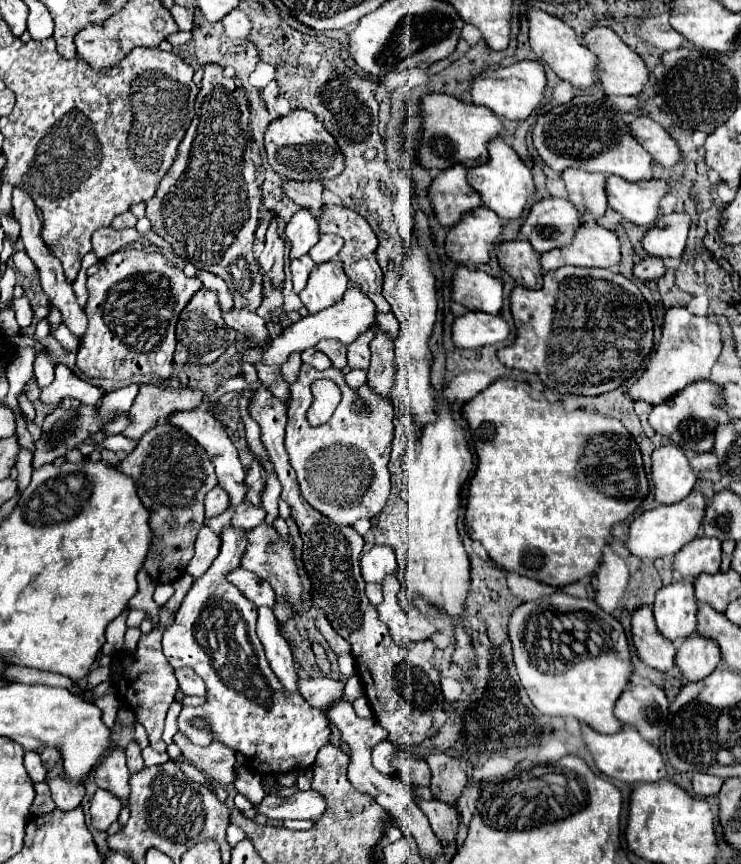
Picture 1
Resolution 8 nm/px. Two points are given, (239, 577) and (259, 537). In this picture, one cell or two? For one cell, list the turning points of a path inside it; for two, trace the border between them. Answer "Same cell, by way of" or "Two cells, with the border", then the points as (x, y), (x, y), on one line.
Two cells, with the border (240, 566), (267, 581), (275, 590), (276, 600)

